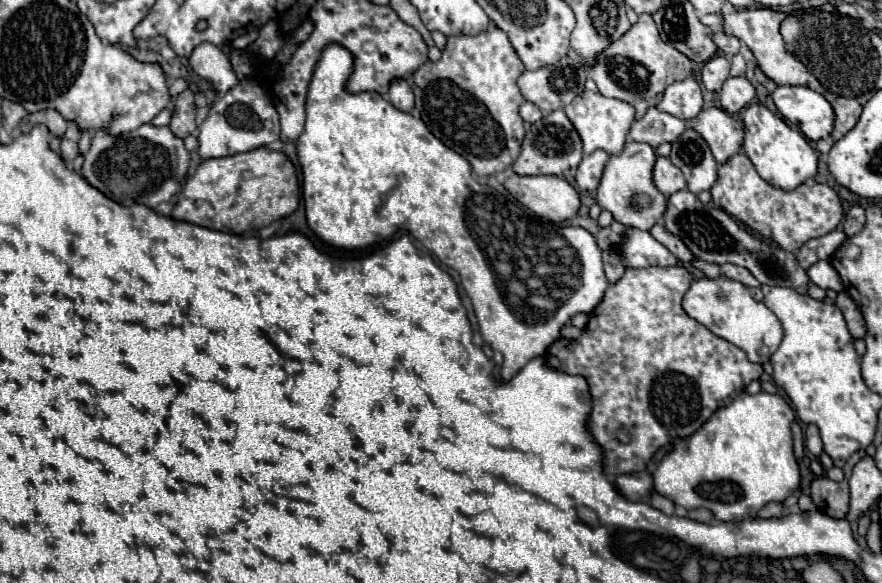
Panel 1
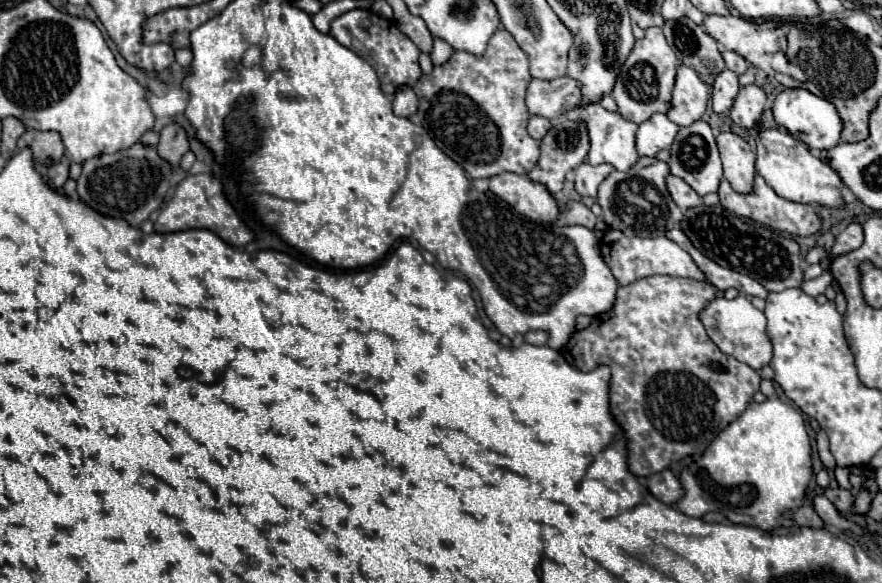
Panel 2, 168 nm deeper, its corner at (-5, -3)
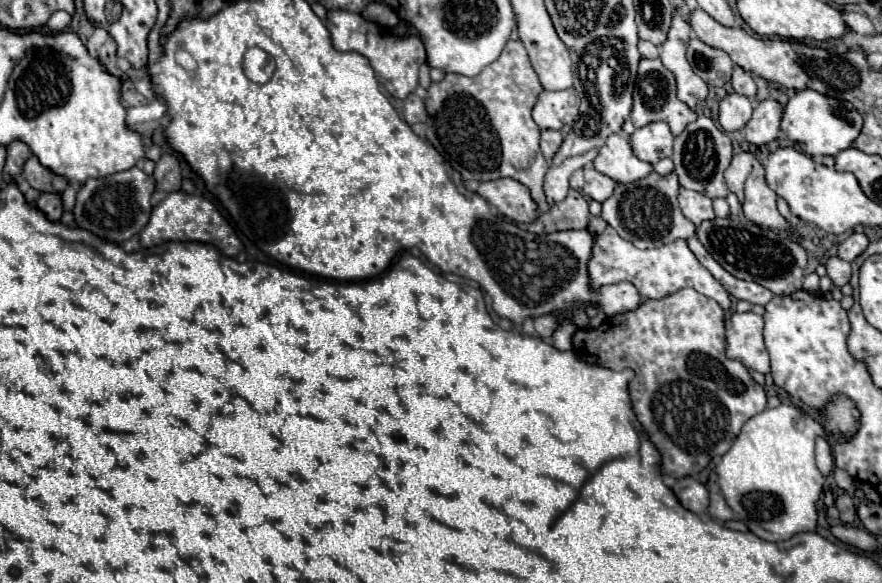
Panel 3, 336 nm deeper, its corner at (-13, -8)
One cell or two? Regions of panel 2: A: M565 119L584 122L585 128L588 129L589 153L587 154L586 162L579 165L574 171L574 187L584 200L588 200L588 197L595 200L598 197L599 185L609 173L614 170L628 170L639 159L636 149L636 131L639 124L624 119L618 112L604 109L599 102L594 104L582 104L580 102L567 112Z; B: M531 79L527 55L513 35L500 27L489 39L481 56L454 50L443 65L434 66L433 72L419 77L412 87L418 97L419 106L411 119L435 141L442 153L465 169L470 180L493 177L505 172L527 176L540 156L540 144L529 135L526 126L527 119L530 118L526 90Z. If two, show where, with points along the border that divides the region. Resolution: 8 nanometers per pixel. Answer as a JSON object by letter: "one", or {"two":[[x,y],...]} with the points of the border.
{"A":{"two":[[586,162],[590,164],[604,162],[610,164],[614,169]]},"B":"one"}

